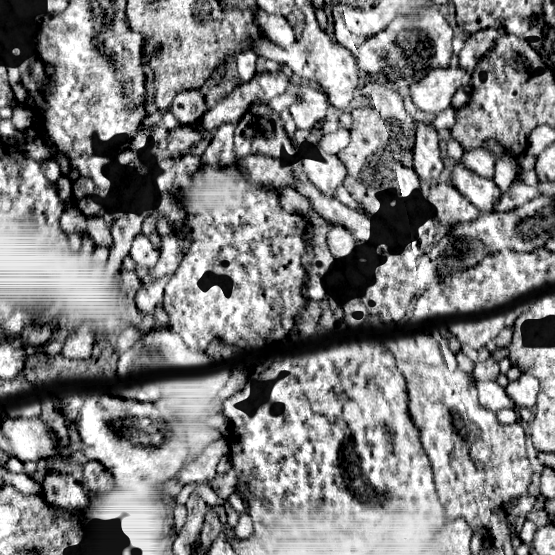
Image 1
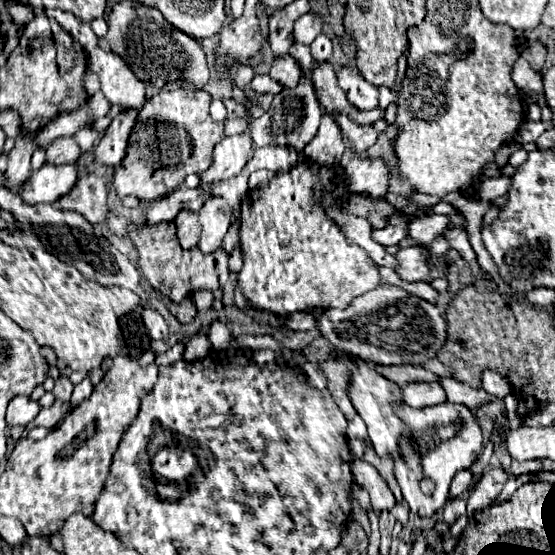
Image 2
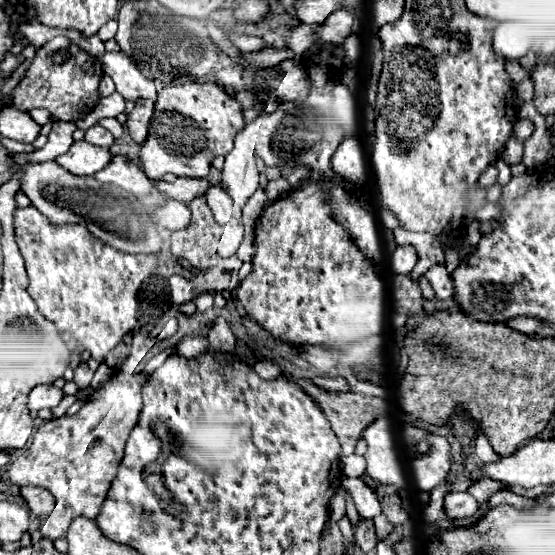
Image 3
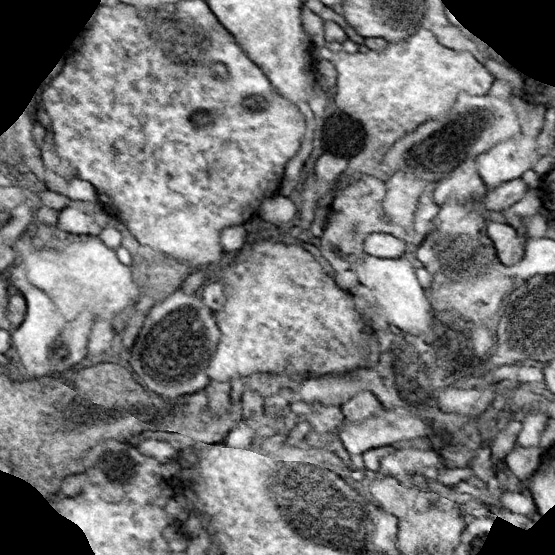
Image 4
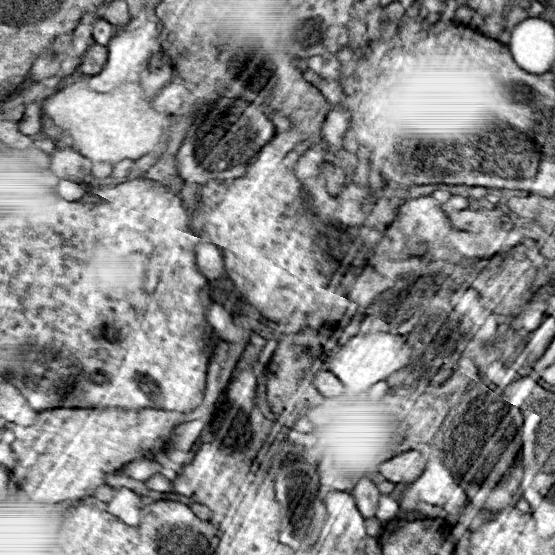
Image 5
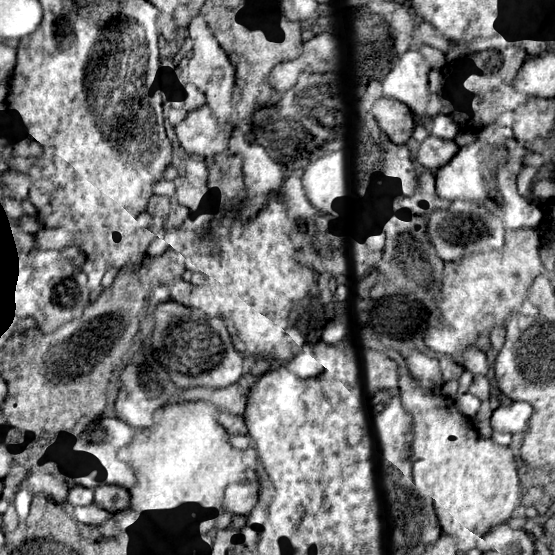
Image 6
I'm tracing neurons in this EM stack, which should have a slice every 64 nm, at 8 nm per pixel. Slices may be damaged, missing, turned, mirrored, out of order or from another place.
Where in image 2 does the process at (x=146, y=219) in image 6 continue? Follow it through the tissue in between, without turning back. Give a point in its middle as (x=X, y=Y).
(x=424, y=229)

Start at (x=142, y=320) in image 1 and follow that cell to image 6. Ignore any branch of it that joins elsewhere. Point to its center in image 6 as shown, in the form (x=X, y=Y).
(x=180, y=292)

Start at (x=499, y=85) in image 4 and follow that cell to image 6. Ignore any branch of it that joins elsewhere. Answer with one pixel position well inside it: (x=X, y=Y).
(x=481, y=173)

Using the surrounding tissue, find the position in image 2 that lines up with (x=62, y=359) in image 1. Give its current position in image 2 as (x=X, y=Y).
(x=504, y=315)

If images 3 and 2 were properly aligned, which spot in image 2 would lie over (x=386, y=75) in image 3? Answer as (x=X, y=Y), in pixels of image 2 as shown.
(x=405, y=73)

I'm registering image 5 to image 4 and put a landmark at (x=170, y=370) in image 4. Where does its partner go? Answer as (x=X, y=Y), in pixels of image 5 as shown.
(x=239, y=123)

